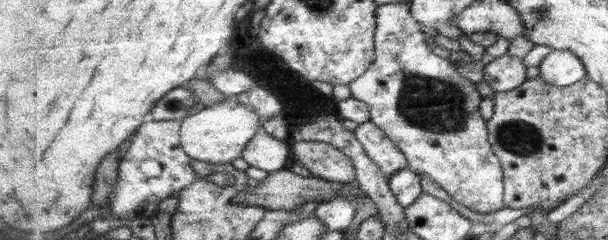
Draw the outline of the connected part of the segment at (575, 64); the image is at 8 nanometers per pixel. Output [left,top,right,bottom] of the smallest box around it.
[538,50,587,88]

